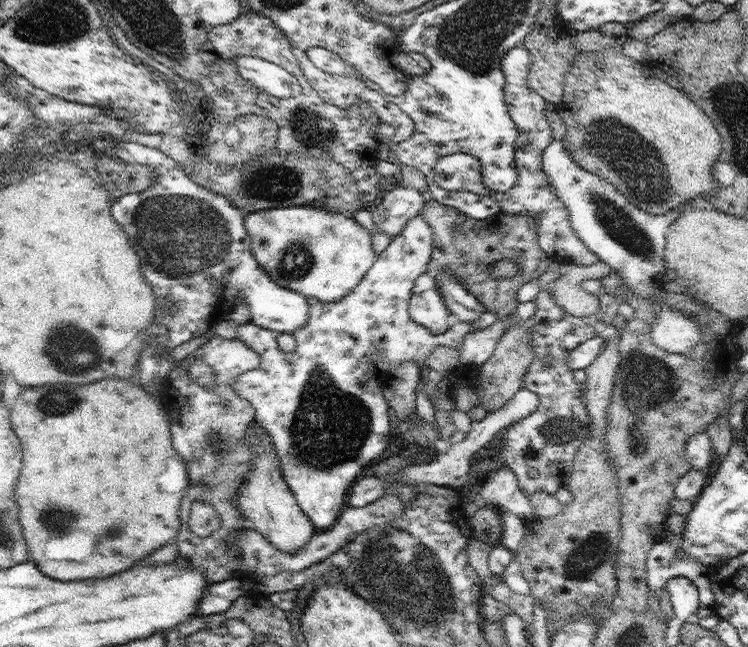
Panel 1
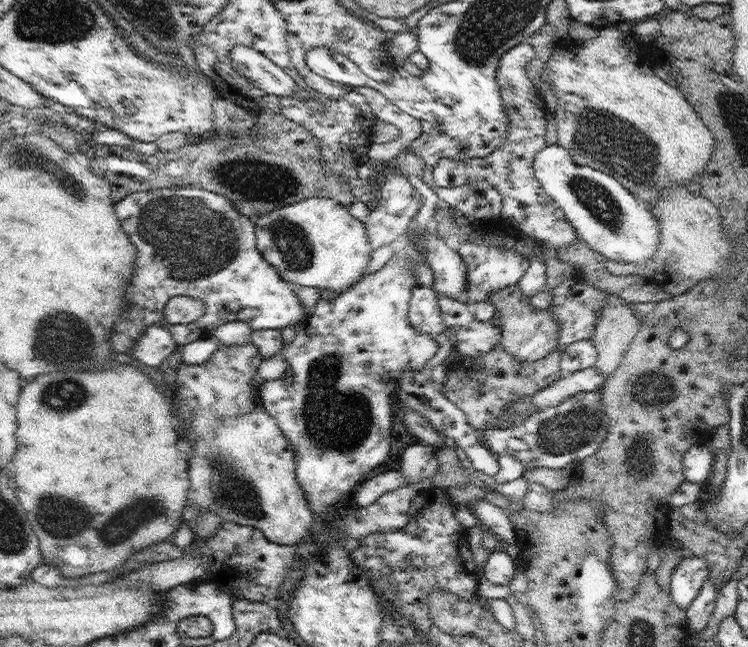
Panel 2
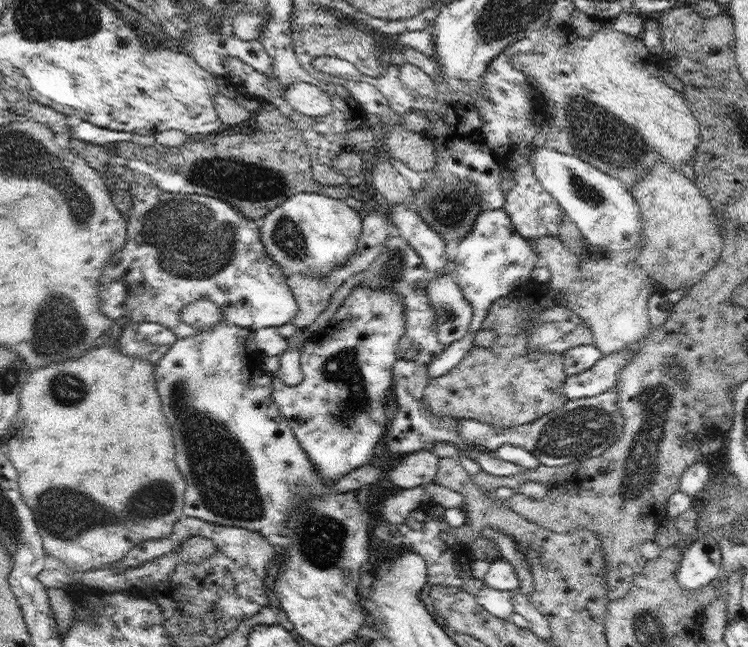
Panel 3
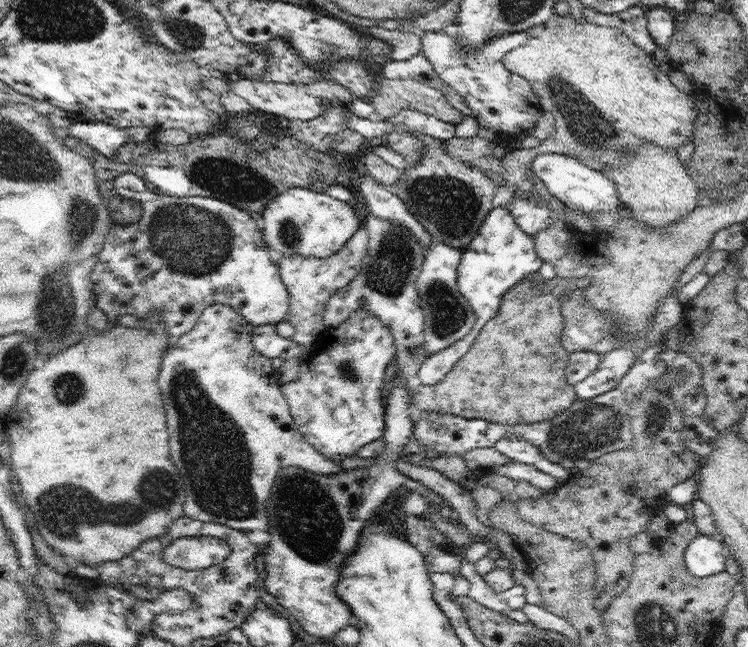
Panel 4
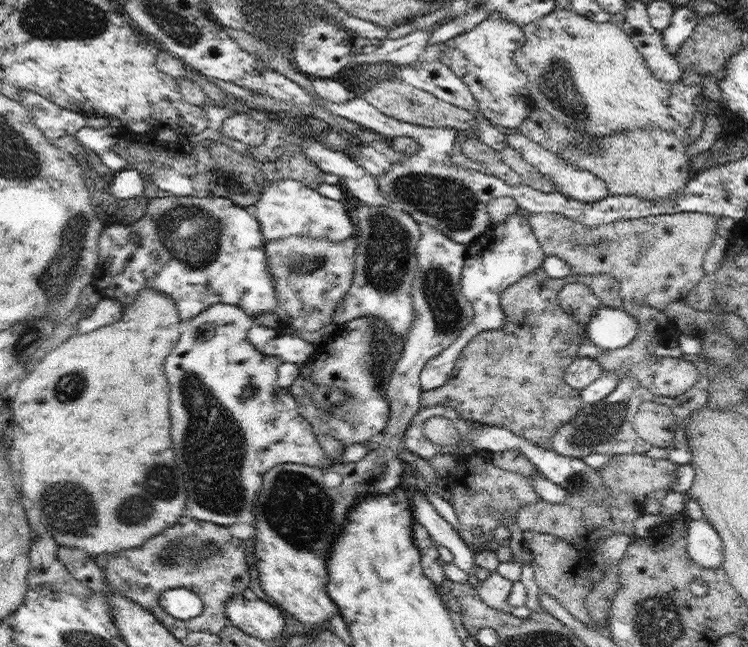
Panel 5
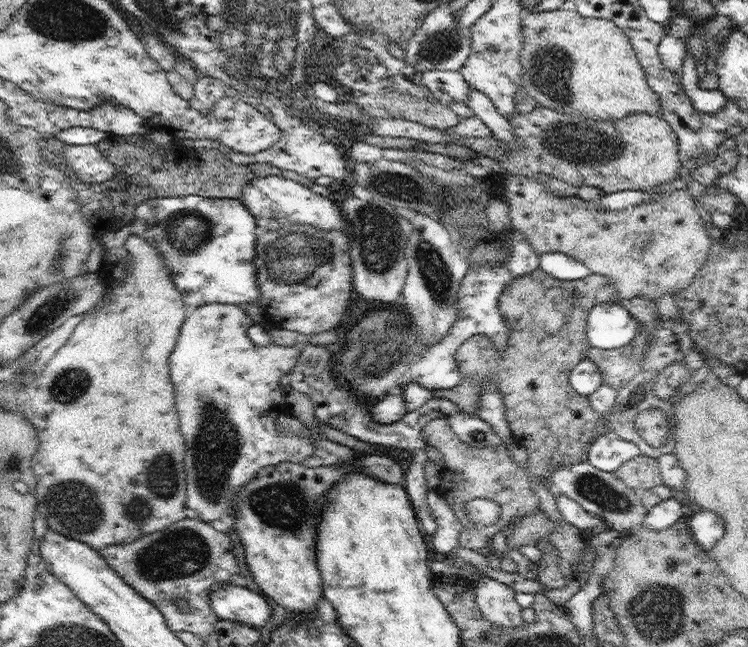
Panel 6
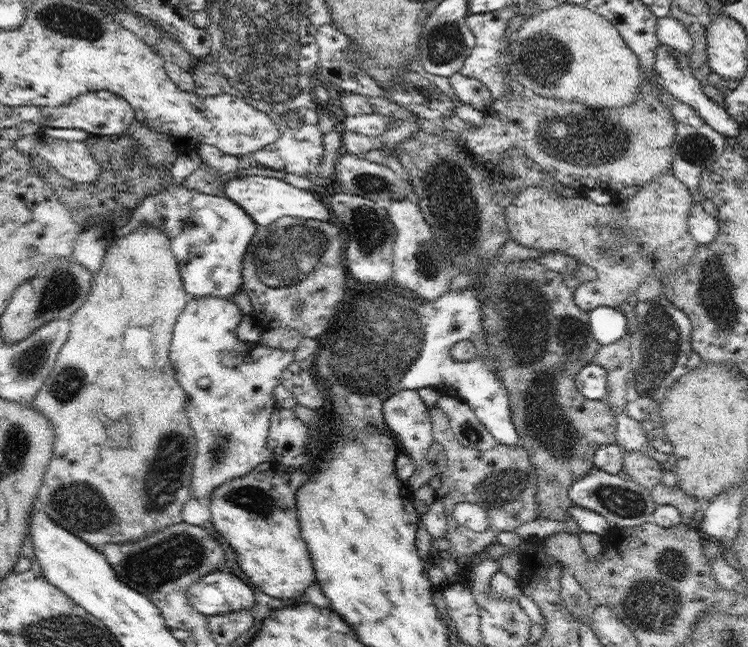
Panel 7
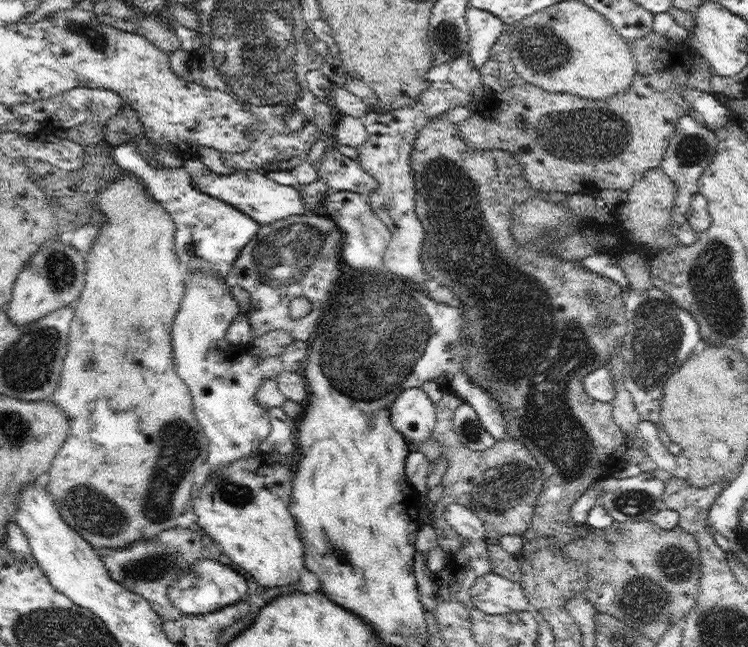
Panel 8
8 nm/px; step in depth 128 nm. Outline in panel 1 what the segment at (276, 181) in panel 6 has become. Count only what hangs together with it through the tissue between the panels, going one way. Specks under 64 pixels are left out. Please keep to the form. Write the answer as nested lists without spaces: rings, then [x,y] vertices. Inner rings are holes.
[[[308,205],[263,209],[245,214],[245,227],[251,238],[251,251],[258,266],[272,282],[306,298],[336,302],[352,294],[370,268],[376,263],[370,231],[357,220],[340,211]]]

